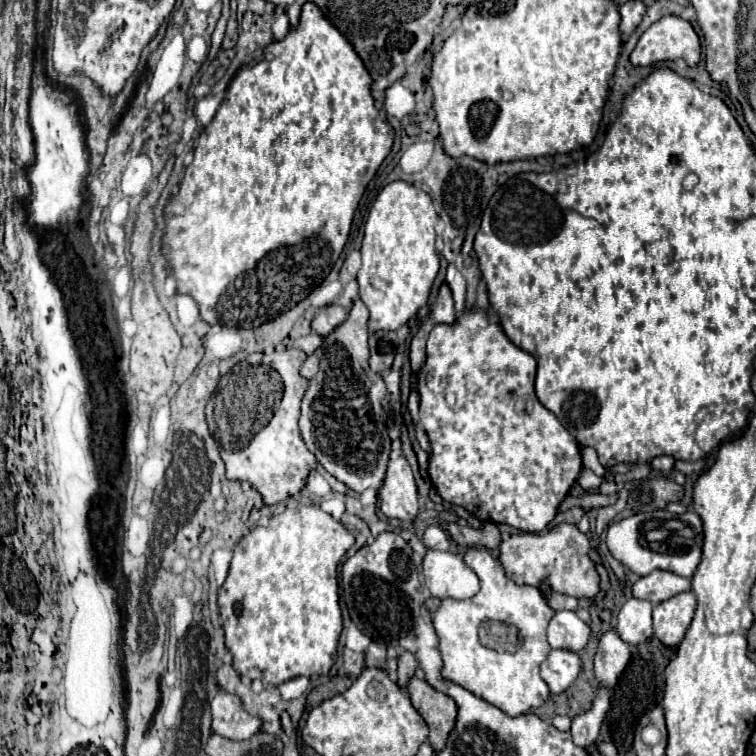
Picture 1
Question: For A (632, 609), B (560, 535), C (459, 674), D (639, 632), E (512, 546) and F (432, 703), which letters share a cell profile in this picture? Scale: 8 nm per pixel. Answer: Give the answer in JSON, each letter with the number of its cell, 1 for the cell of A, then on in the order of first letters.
{"A":1,"B":2,"C":3,"D":1,"E":2,"F":4}

